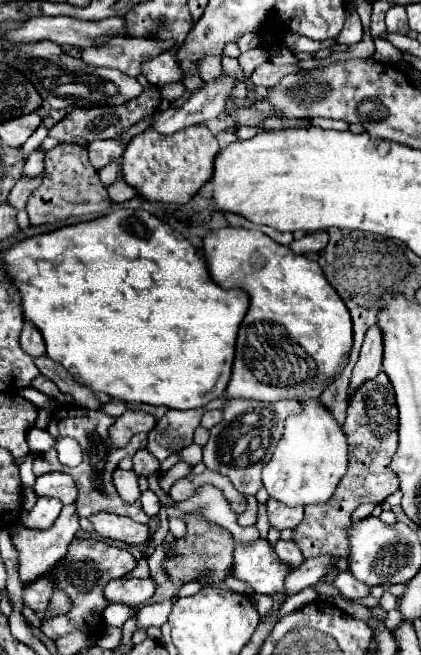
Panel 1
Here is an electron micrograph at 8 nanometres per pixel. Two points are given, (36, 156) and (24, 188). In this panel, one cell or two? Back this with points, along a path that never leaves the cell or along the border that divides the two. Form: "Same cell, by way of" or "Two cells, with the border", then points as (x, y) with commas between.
Two cells, with the border (21, 178), (26, 177), (27, 179), (34, 179), (42, 176)

